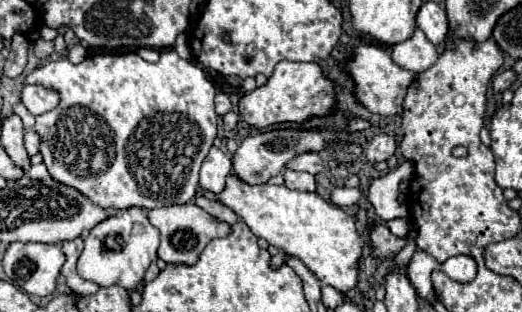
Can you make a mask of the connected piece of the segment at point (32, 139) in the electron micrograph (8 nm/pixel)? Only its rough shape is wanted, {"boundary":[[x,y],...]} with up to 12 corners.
{"boundary":[[26,130],[24,148],[28,156],[38,154],[40,136]]}

